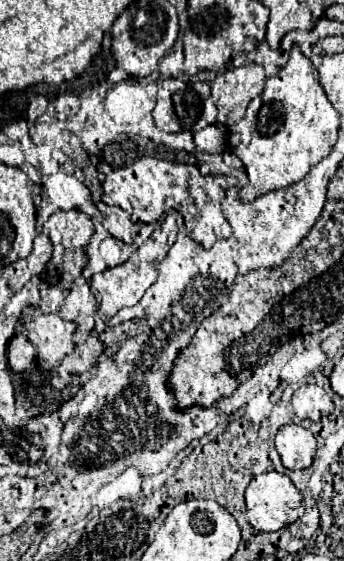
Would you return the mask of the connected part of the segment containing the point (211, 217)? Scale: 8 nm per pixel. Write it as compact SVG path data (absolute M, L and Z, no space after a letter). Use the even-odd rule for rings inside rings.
M144 156L106 174L102 182L102 202L116 204L130 214L132 222L146 224L154 224L158 218L160 222L164 210L172 208L182 214L186 234L200 246L210 248L216 240L228 238L232 234L221 208L229 183L237 183L237 179L220 174L202 176L194 164L170 164L154 156Z

